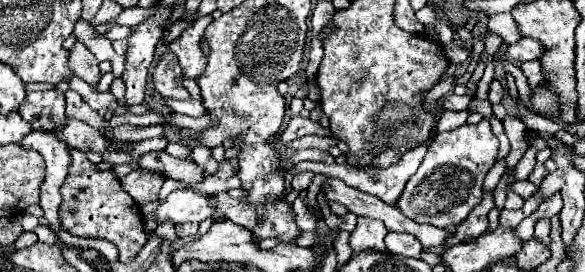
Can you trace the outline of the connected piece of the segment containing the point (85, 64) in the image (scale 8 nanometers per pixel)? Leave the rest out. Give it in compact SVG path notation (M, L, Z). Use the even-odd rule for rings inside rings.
M81 40L75 42L75 46L69 50L69 68L75 76L79 76L81 80L85 80L87 84L95 86L99 82L99 62L97 58L89 52L89 48L85 44L81 44Z

